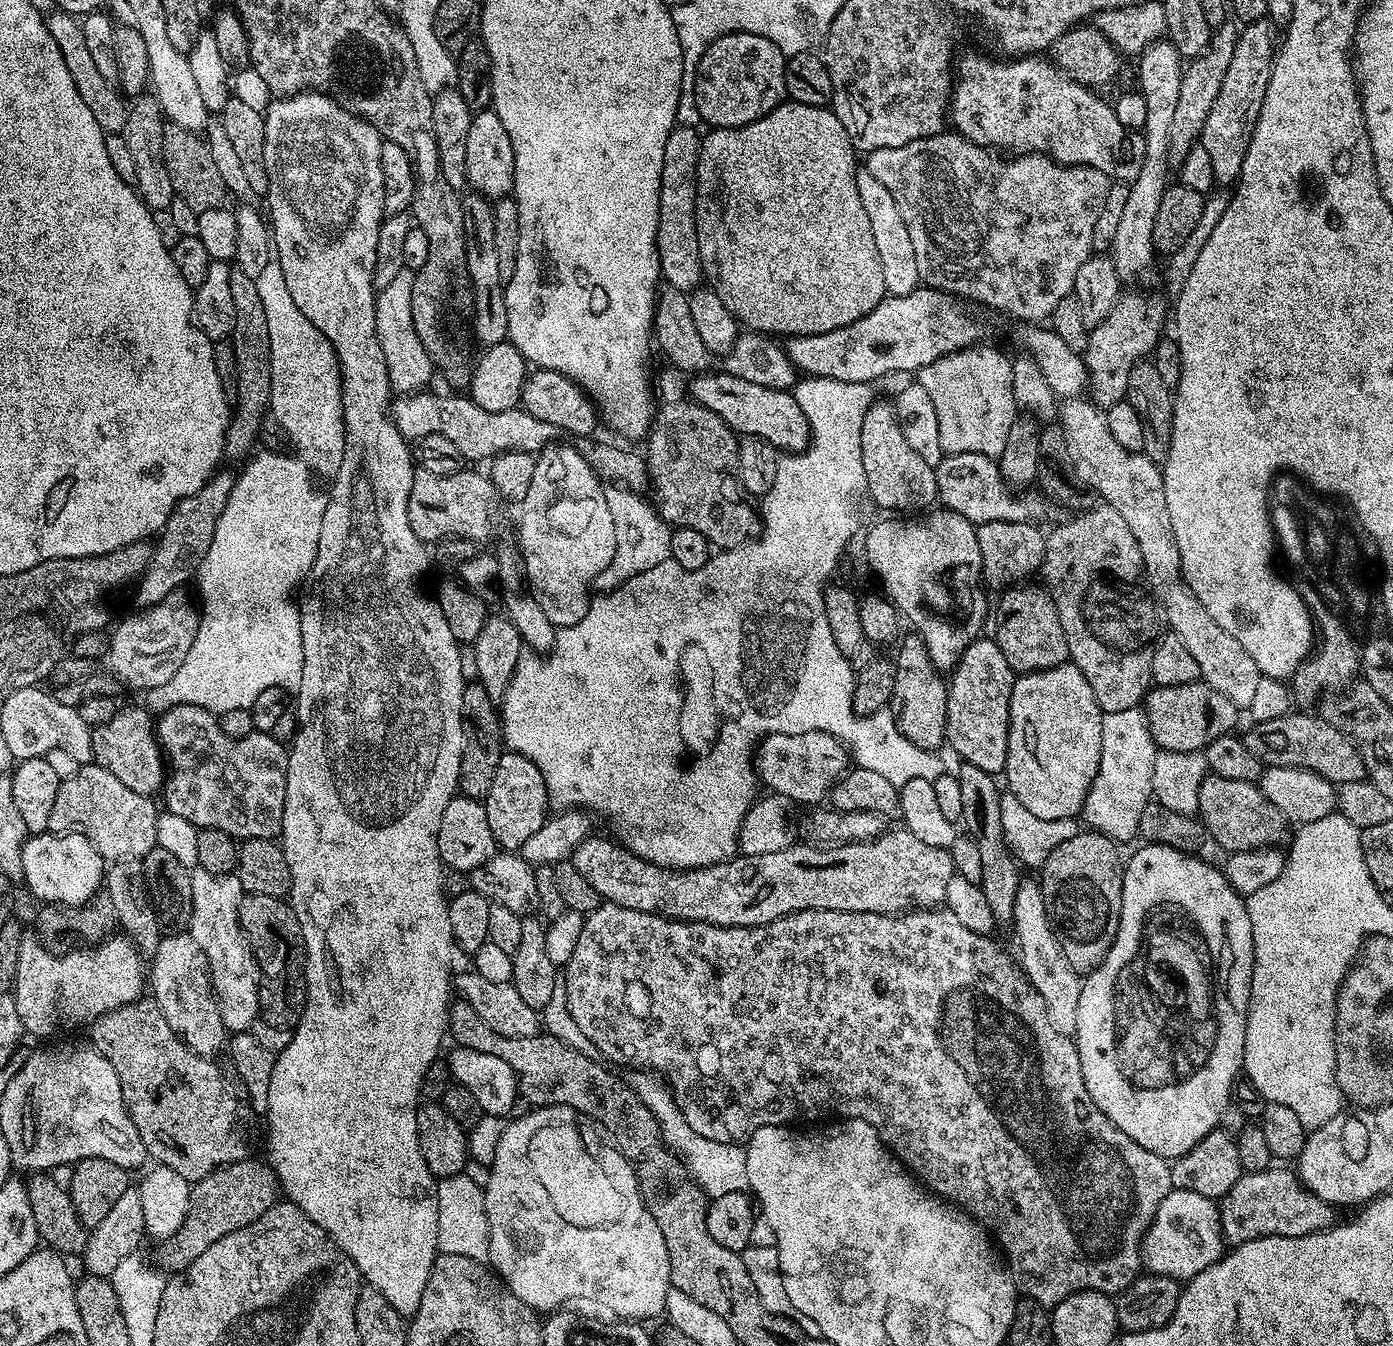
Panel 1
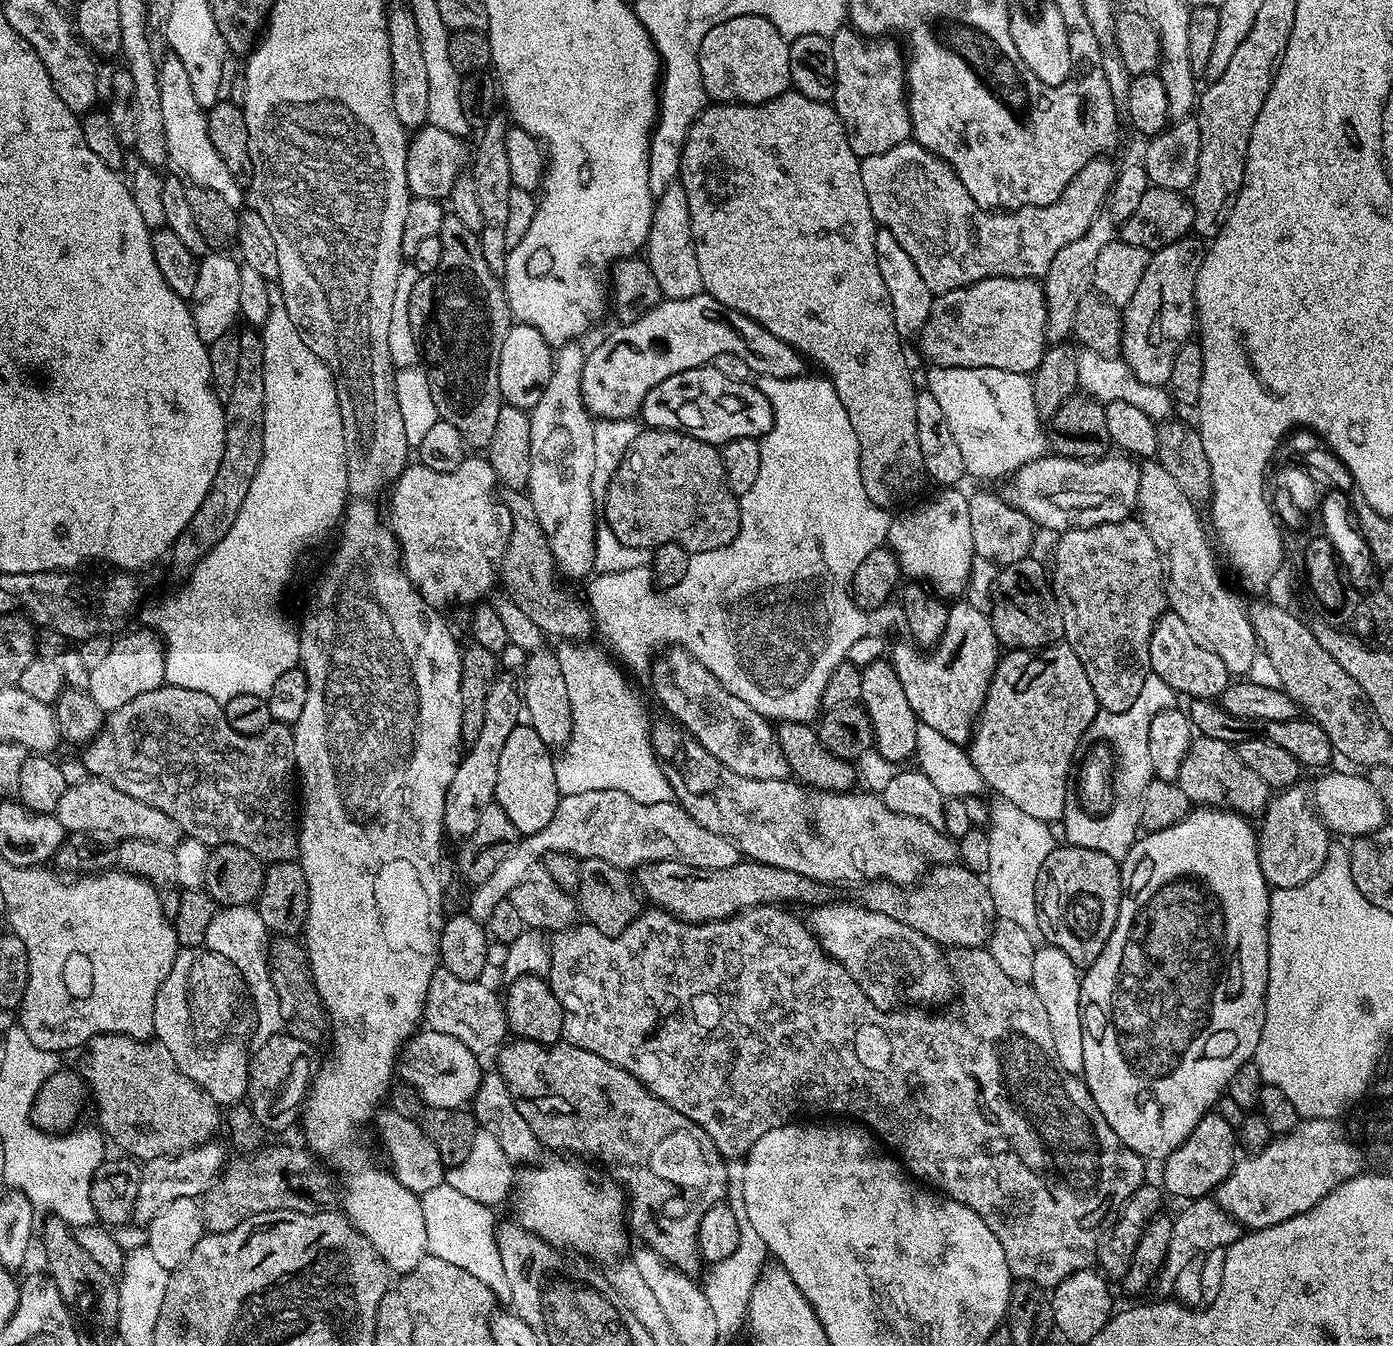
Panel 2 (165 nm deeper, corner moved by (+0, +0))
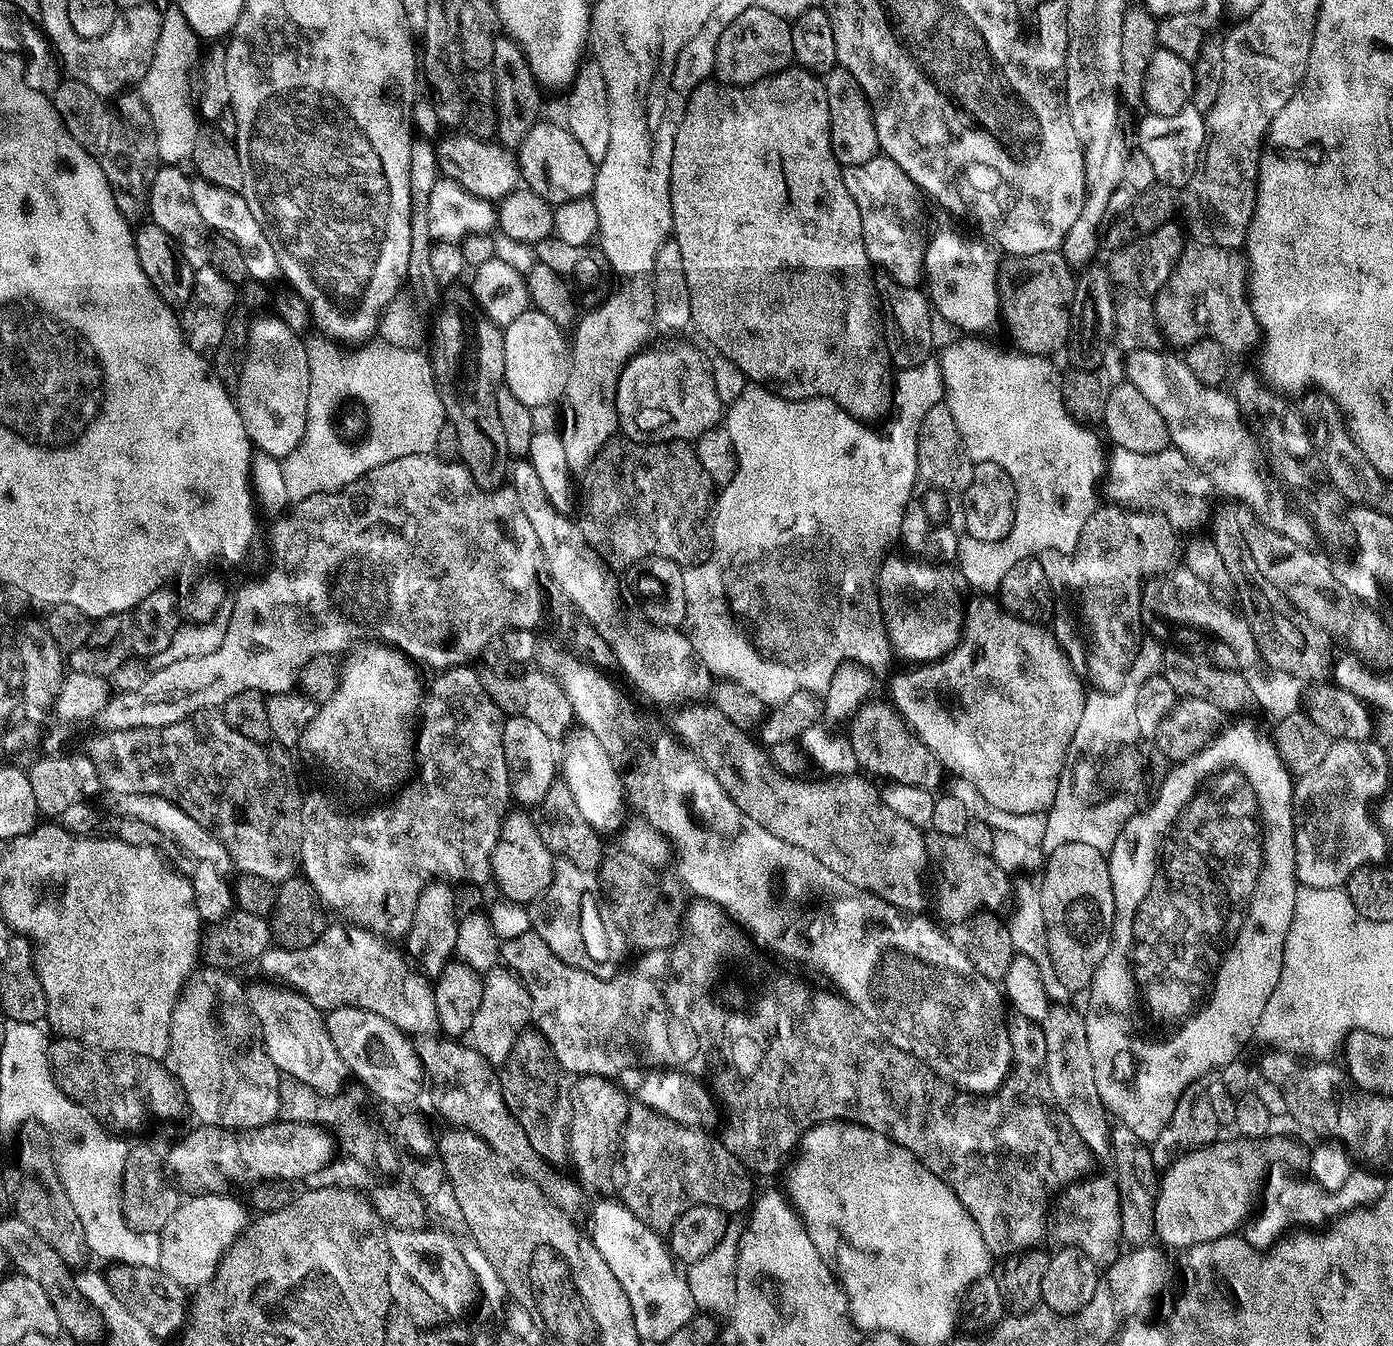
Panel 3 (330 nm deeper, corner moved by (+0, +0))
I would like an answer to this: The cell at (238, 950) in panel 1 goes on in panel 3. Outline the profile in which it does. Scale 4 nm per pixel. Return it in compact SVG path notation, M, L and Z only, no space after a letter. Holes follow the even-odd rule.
M249 983L246 988L248 1005L260 1024L264 1052L284 1076L298 1078L298 1082L306 1082L306 1086L314 1086L314 1090L327 1096L339 1097L349 1070L338 1050L334 1050L334 1042L330 1042L325 1013L314 1007L295 988L276 984Z

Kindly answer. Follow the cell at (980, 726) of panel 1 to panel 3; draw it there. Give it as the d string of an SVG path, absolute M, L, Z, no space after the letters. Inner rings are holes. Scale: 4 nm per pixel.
M889 554L876 575L876 597L882 610L884 629L893 653L913 666L931 665L955 651L964 634L965 601L948 577L949 569L916 558Z

